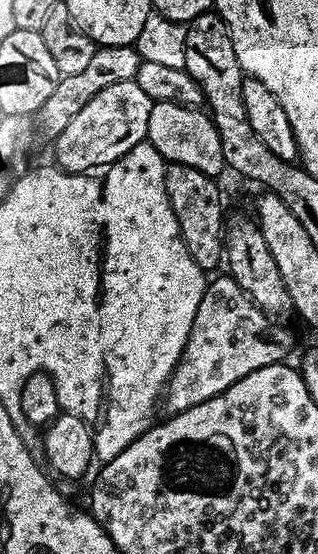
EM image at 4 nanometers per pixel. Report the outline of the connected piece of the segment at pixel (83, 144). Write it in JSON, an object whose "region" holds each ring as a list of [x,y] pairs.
{"region":[[[134,79],[121,81],[116,84],[109,84],[101,89],[83,108],[73,116],[69,125],[61,132],[61,135],[53,140],[55,146],[56,167],[66,174],[90,173],[95,169],[106,168],[116,162],[147,137],[149,116],[151,116],[154,102],[151,97],[142,91],[141,86]]]}

